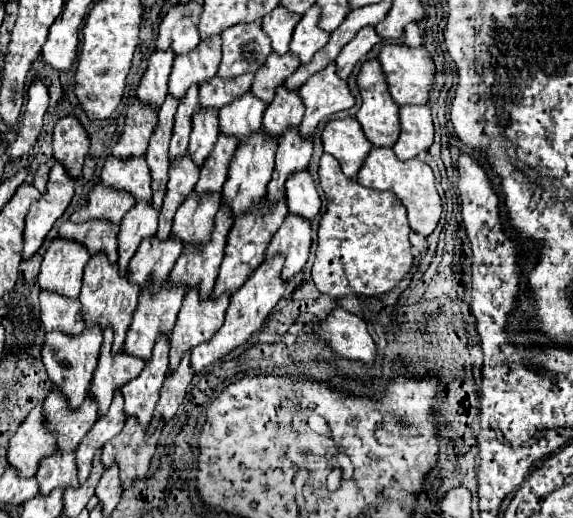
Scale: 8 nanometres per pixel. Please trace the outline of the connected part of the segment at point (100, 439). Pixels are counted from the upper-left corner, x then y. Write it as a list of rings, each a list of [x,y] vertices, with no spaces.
[[[115,390],[115,398],[107,410],[107,414],[103,414],[103,418],[97,418],[95,426],[85,434],[83,442],[79,442],[77,446],[77,466],[79,466],[79,482],[85,482],[89,472],[91,472],[91,460],[93,454],[113,436],[117,436],[123,430],[127,416],[123,414],[123,394],[119,394],[119,390]]]

